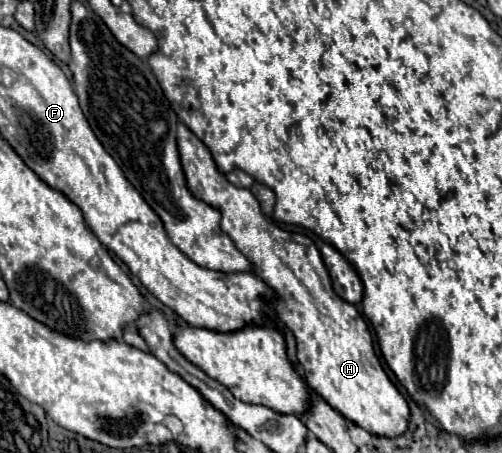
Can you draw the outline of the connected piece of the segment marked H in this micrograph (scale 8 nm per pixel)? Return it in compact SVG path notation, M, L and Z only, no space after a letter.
M178 125L178 153L180 153L180 163L182 163L182 171L186 177L186 185L190 189L190 193L208 203L210 207L218 209L222 213L222 231L230 235L230 239L234 241L234 245L250 259L254 273L268 283L276 295L280 297L270 309L276 311L276 315L280 317L280 321L290 327L290 331L296 337L296 347L298 347L298 363L304 369L304 379L306 383L332 407L336 409L344 419L356 423L358 427L366 429L372 435L378 437L400 437L400 433L404 433L404 429L408 429L408 403L404 399L404 395L398 391L398 387L386 377L376 351L374 351L374 343L372 343L372 335L370 329L366 325L366 321L362 319L362 315L356 311L356 307L348 301L344 301L342 297L338 297L332 289L332 281L330 275L324 267L324 261L320 257L320 251L316 249L314 241L306 235L296 235L296 233L288 233L284 229L280 229L276 223L272 223L270 219L264 217L264 213L260 211L260 203L256 201L256 197L252 195L250 189L244 187L234 187L216 167L210 149L186 127L186 125Z

